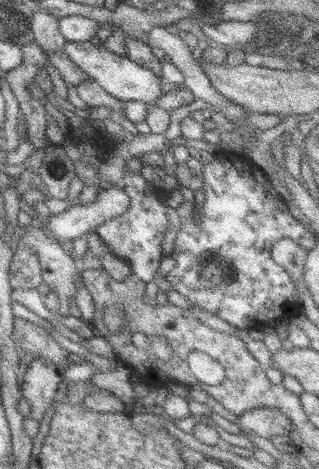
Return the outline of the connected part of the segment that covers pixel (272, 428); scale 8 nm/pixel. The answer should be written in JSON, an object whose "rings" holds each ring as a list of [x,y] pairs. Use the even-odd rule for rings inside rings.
{"rings":[[[255,408],[243,412],[237,418],[237,427],[241,430],[240,435],[255,433],[269,439],[274,435],[288,435],[290,421],[278,409]]]}

